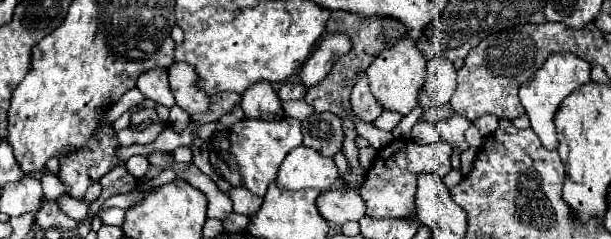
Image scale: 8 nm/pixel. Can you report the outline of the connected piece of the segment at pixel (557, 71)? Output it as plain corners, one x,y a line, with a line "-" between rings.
561,52
561,54
551,54
545,64
537,70
537,74
519,86
519,100
531,120
531,128
533,132
537,132
537,136
541,138
541,142
545,144
545,148
557,148
557,132
553,128
553,114
557,112
557,108
561,106
561,102
579,86
587,84
589,78
589,62
577,58
571,52

